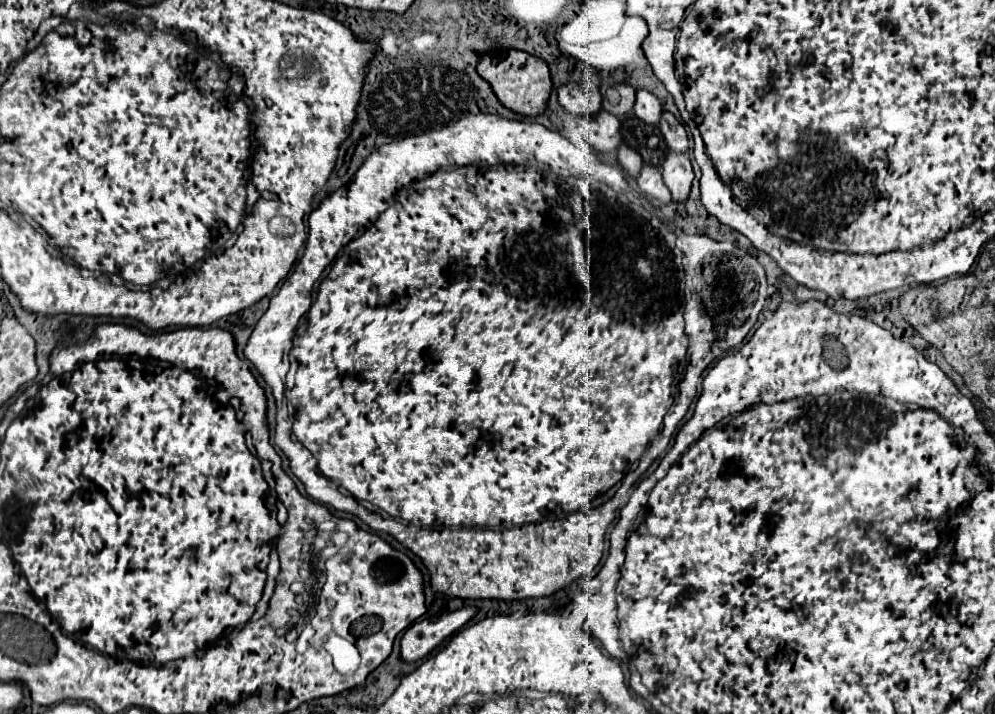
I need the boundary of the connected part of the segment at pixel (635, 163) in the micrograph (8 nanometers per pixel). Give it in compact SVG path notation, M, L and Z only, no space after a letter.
M627 144L619 146L617 150L617 158L621 162L621 166L631 174L631 176L637 176L641 166L643 166L643 160L639 158L639 152L637 150L631 150Z

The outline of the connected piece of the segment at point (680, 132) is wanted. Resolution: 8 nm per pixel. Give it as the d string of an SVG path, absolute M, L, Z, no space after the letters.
M663 110L661 120L659 120L659 128L669 144L671 150L675 152L687 152L687 132L685 126L667 110Z

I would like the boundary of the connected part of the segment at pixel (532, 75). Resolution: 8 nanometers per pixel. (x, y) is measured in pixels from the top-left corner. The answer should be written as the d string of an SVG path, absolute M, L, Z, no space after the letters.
M511 50L507 60L499 62L499 64L493 64L491 58L487 54L483 54L483 58L479 60L479 66L477 66L477 74L493 86L493 92L497 94L501 104L511 108L513 112L535 116L535 114L543 112L547 106L547 100L551 94L551 74L549 74L547 64L533 54L527 54L523 50Z

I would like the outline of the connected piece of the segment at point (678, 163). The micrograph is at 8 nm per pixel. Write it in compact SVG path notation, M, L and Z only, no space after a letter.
M669 150L663 162L663 180L673 194L673 200L685 202L689 198L693 182L693 168L689 162L689 154L675 154Z

